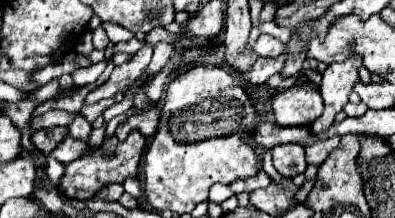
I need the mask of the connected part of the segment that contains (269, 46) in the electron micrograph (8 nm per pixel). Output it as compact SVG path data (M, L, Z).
M261 34L259 36L259 40L255 42L255 48L253 48L259 56L267 56L267 58L277 58L283 50L285 50L285 46L277 40L277 38L273 38L273 36L269 36L269 34Z

